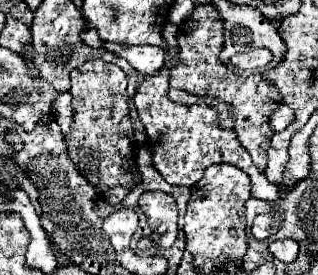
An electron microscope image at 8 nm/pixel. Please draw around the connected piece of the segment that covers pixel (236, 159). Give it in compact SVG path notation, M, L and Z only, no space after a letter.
M166 21L162 27L162 39L168 45L166 57L164 57L164 67L152 75L146 77L138 91L136 91L136 109L138 117L144 123L146 135L148 135L148 149L152 153L152 165L154 169L172 185L184 185L192 187L200 177L204 175L204 169L216 163L232 163L240 167L248 177L252 179L252 197L262 199L262 201L276 201L278 199L278 187L272 185L272 181L266 179L264 173L258 171L258 167L252 163L248 151L244 151L242 143L236 139L236 133L232 129L224 131L220 127L218 111L212 109L210 105L178 105L174 101L168 101L168 73L170 73L170 61L174 59L174 53L178 51L178 41L176 41L176 25L172 21Z

